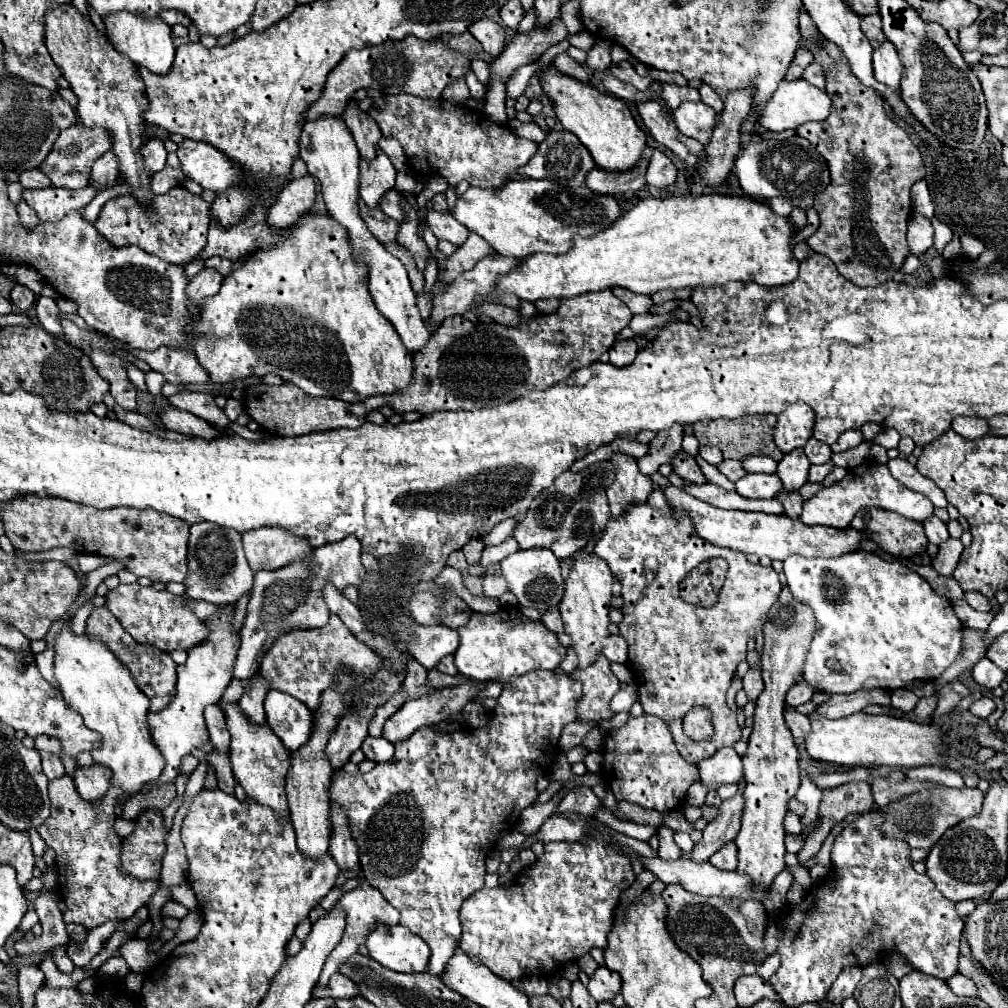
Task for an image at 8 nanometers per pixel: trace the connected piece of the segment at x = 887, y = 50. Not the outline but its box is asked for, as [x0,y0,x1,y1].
[874,40,902,90]

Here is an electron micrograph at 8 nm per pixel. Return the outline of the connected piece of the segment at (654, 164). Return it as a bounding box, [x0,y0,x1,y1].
[646,150,676,188]

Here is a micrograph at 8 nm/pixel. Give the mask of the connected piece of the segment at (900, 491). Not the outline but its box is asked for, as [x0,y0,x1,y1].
[802,462,934,528]

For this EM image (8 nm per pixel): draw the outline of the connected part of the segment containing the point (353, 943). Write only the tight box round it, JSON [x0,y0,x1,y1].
[320,876,400,986]

